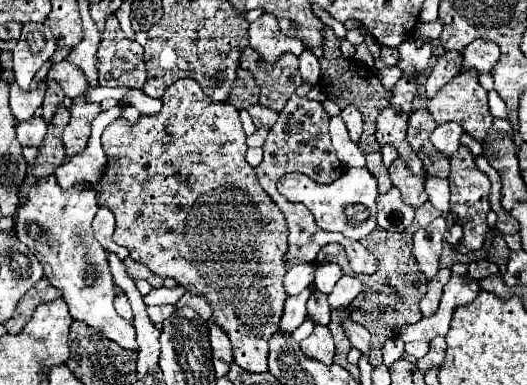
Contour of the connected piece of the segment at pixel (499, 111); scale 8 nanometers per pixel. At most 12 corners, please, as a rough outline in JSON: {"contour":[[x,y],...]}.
{"contour":[[489,92],[489,110],[495,118],[507,118],[505,102]]}

